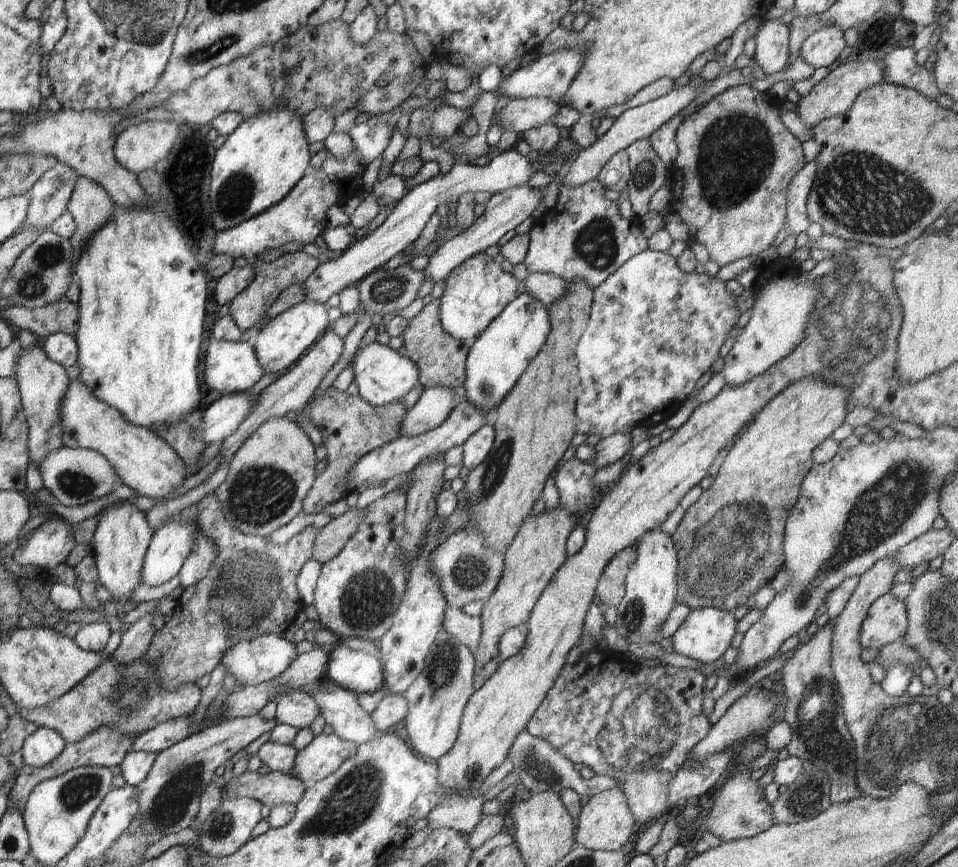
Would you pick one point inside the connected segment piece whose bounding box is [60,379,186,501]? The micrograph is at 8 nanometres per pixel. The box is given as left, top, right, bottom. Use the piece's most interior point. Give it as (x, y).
(143, 461)

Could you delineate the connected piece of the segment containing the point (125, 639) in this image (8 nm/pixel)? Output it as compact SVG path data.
M152 613L146 614L138 621L132 623L121 636L121 642L114 651L116 664L130 664L146 654L155 630L152 628Z

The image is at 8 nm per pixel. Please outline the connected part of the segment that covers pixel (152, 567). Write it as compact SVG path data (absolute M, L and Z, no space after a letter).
M176 516L153 532L144 556L140 584L156 587L179 574L184 560L192 552L197 525L198 521L182 522Z

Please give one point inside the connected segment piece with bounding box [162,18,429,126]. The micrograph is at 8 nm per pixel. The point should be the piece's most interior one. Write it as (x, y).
(321, 66)

